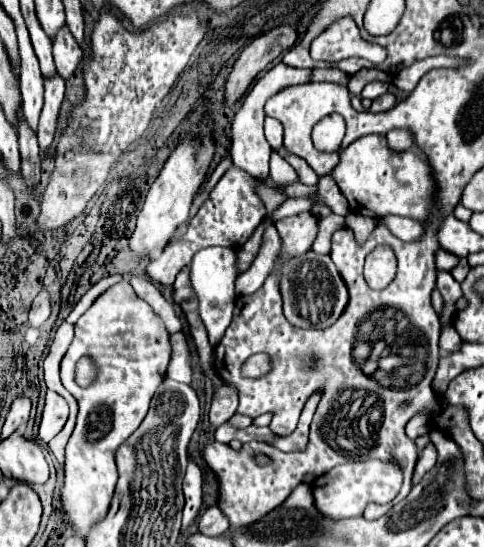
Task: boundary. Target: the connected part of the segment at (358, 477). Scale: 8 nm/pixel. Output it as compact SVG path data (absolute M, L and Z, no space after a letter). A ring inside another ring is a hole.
M394 459L349 460L344 465L334 467L312 483L312 495L316 509L330 519L360 517L368 503L390 503L402 487L402 469Z

